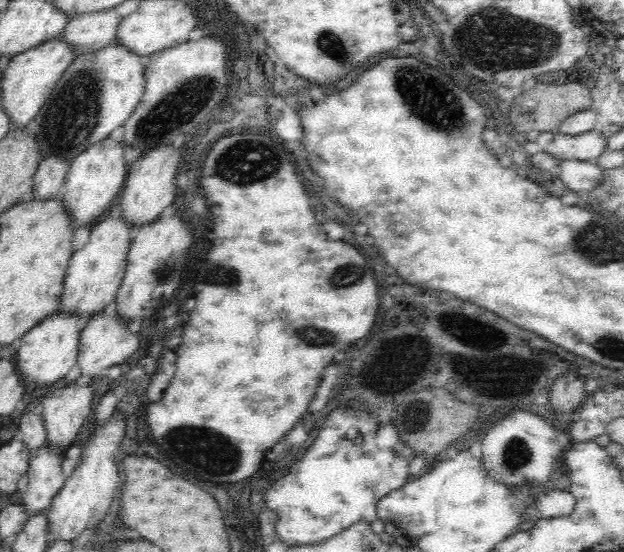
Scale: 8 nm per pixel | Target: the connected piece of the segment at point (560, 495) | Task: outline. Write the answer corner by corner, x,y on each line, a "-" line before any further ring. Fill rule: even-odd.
548,492
546,496
540,496
530,508
527,518
536,522
538,519
567,518
570,517
575,508
575,498
570,492

